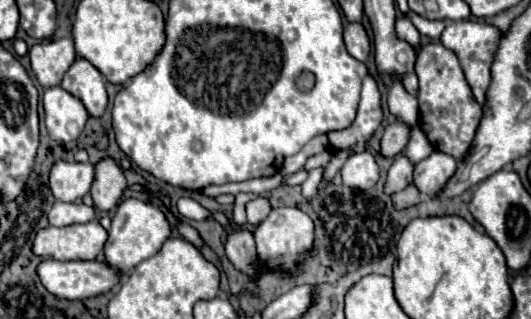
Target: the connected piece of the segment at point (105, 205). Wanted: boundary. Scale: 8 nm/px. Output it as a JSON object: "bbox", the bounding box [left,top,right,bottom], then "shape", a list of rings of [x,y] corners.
{"bbox":[91,160,127,212],"shape":[[[101,160],[95,166],[95,182],[91,186],[91,196],[99,210],[111,212],[123,198],[125,188],[127,188],[127,182],[117,162]]]}

